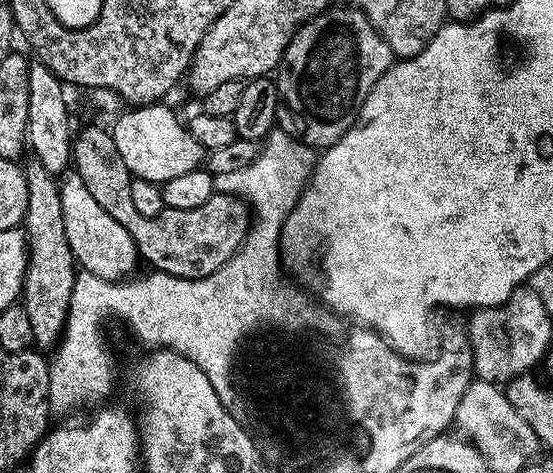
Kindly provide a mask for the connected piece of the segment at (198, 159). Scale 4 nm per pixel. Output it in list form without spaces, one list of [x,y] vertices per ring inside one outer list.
[[[163,102],[135,106],[121,112],[110,132],[117,144],[129,174],[137,180],[163,185],[187,172],[199,168],[206,159],[206,150],[192,135],[187,126]]]

